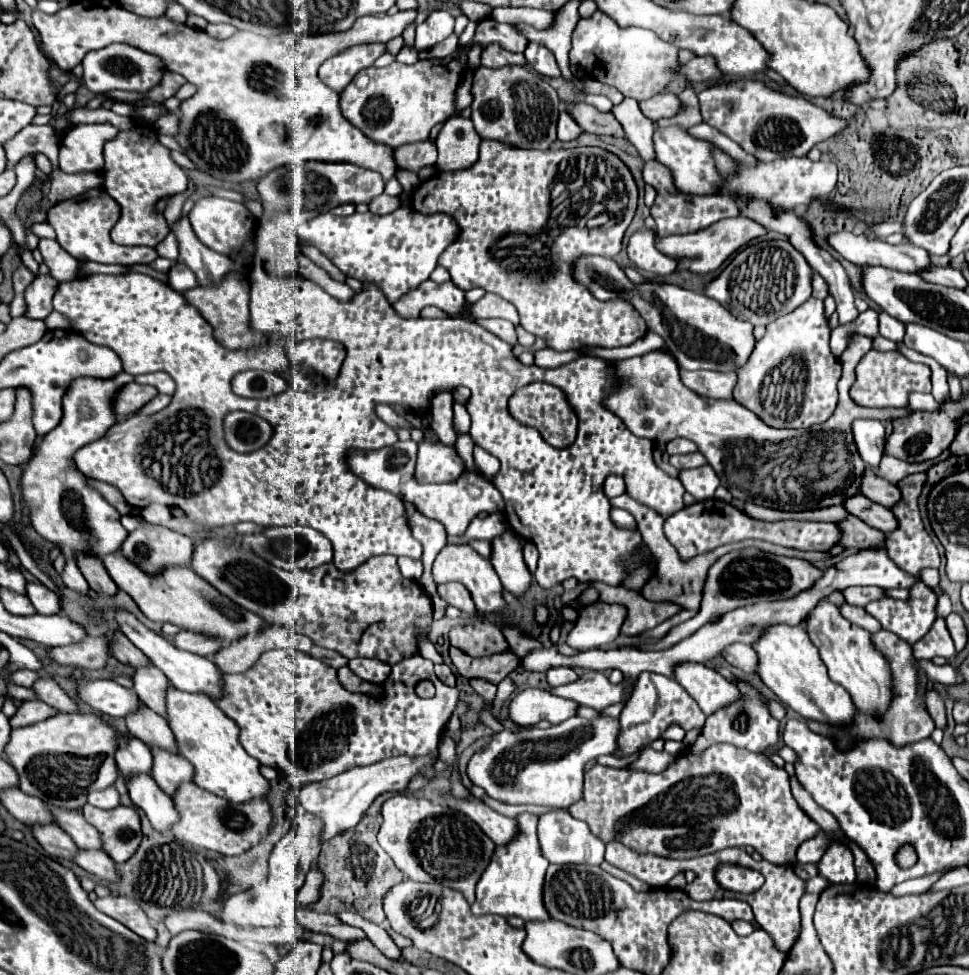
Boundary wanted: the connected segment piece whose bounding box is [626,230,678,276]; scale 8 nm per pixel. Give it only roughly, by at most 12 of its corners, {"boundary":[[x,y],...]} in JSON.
{"boundary":[[652,230],[628,240],[630,262],[654,276],[668,276],[676,260],[654,246]]}

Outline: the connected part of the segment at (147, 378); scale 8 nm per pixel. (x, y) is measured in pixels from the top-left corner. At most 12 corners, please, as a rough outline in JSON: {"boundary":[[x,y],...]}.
{"boundary":[[166,372],[140,374],[134,382],[154,386],[160,394],[176,392]]}

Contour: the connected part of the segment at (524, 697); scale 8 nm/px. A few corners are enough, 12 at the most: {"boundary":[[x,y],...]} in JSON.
{"boundary":[[536,688],[512,698],[510,720],[560,724],[578,704]]}

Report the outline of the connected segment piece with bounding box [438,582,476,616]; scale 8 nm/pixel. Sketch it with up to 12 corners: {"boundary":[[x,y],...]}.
{"boundary":[[458,582],[438,586],[448,606],[474,616],[470,592]]}

